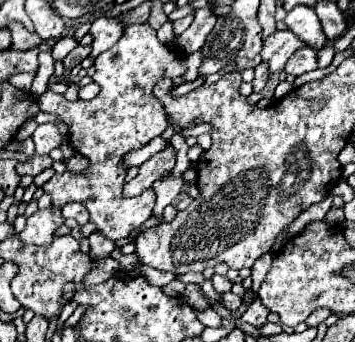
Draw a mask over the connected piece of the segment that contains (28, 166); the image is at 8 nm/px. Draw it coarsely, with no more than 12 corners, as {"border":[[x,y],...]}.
{"border":[[49,155],[17,163],[19,175],[39,175],[51,165]]}

